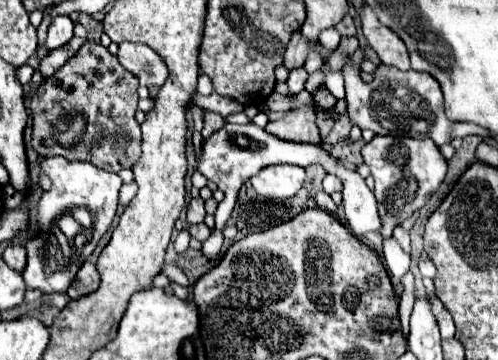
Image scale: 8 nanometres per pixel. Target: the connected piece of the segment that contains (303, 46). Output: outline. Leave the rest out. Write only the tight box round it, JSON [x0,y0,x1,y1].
[284,30,332,70]

